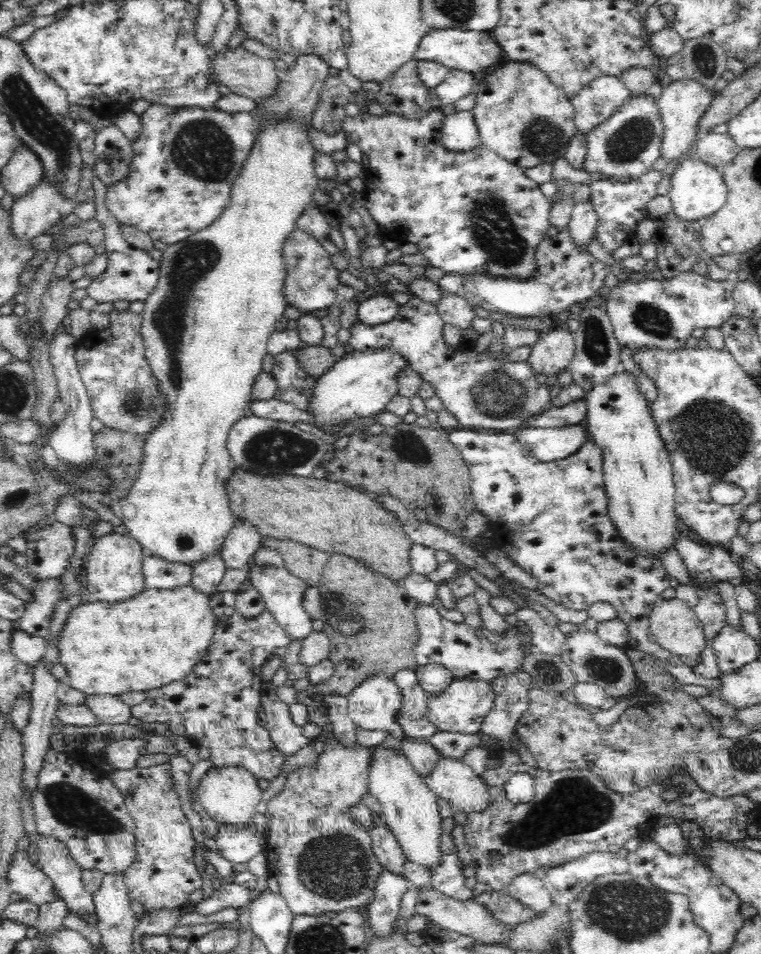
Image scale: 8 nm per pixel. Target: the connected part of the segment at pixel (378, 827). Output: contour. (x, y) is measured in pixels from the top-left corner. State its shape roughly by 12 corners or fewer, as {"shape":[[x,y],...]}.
{"shape":[[372,812],[367,828],[378,862],[390,872],[406,877],[401,846]]}

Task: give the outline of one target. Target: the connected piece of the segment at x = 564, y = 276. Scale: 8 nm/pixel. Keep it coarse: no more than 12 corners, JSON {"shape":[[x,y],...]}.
{"shape":[[550,225],[527,279],[448,274],[470,306],[542,318],[593,298],[615,267]]}

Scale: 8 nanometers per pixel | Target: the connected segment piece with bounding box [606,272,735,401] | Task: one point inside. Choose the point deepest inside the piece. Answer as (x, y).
(649, 314)

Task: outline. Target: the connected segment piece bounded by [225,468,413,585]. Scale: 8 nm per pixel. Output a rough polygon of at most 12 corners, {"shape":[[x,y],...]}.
{"shape":[[326,478],[226,481],[262,537],[344,554],[397,585],[412,540],[372,494]]}

